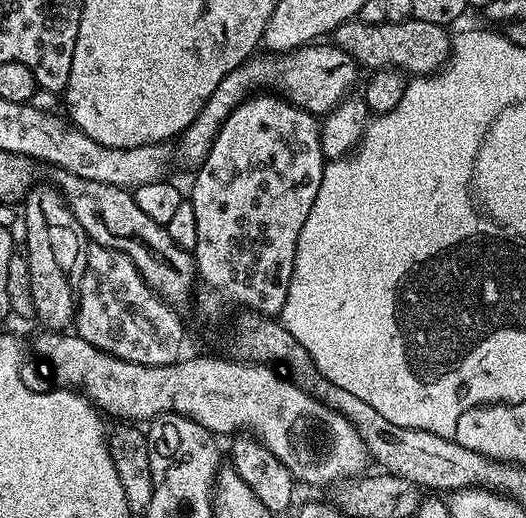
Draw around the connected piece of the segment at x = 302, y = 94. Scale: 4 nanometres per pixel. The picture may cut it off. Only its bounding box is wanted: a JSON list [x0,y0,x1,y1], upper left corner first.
[183,41,359,165]

